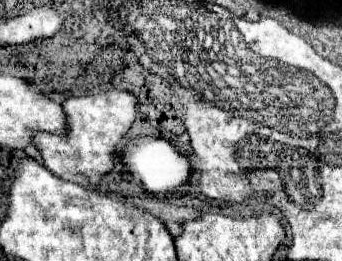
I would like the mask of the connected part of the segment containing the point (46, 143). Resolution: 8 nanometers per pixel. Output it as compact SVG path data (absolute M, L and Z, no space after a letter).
M108 90L80 98L72 96L62 102L62 110L66 114L68 132L64 136L36 132L32 144L40 152L44 166L62 180L76 184L100 184L102 176L114 168L116 144L130 130L136 118L136 96L122 90Z

